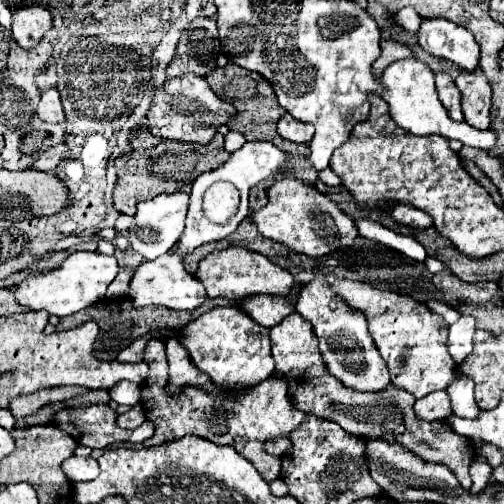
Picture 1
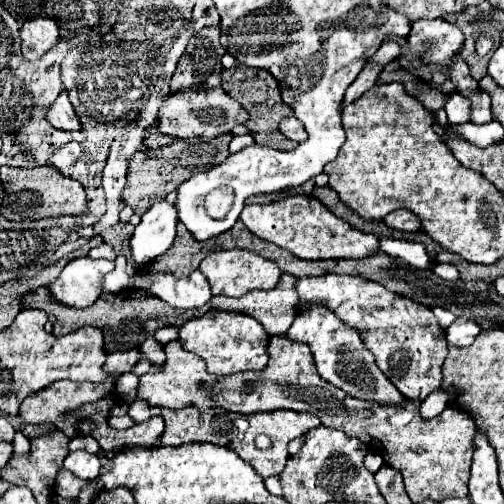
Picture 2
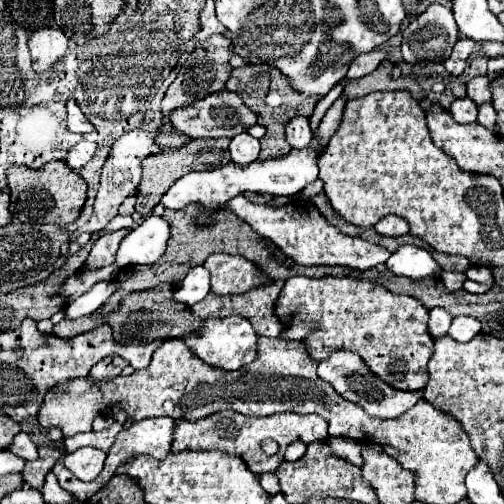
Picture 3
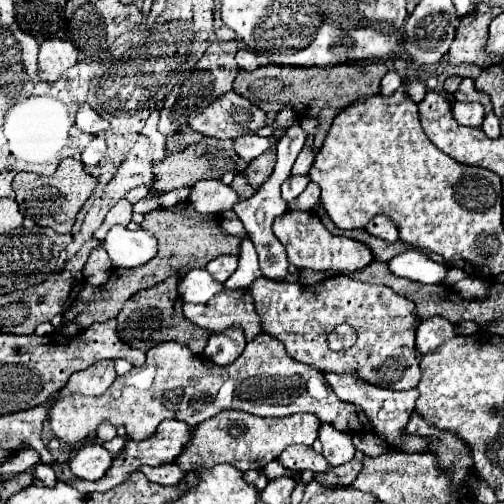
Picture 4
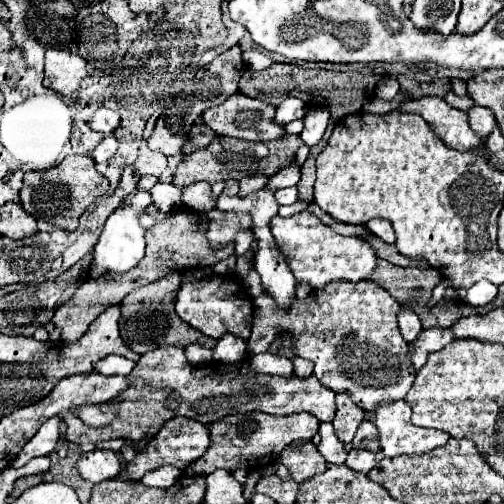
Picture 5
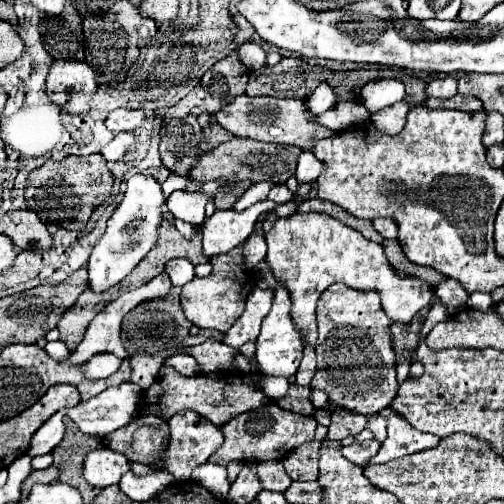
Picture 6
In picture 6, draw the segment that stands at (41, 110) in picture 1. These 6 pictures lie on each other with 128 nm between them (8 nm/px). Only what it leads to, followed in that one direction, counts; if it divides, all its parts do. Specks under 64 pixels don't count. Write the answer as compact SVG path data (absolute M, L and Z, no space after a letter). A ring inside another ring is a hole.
M114 110L106 118L106 128L112 132L132 132L144 120L144 110Z

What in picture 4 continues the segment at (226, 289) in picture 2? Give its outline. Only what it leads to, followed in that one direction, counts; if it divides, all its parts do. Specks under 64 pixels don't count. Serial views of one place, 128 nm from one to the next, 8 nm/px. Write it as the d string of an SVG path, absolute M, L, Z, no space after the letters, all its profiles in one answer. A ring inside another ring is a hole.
M218 256L216 260L210 260L208 262L206 270L214 276L216 282L222 282L224 284L234 274L236 266L238 266L238 258L236 256Z

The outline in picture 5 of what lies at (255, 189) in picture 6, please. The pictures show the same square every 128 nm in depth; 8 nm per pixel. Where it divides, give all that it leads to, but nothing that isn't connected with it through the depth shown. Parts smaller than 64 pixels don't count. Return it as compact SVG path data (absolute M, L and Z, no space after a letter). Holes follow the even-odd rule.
M292 162L282 172L268 178L268 184L272 184L272 188L278 188L278 190L286 188L286 186L296 186L298 182L300 182L300 164L298 162Z

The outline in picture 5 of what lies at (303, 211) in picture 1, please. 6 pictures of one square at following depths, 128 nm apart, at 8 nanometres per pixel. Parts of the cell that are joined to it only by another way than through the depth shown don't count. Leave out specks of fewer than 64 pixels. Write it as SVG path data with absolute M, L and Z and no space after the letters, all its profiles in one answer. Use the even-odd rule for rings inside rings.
M196 182L182 190L182 202L198 212L210 212L216 208L216 198L212 196L212 186L208 182ZM308 210L290 218L274 216L272 234L280 252L286 256L296 280L308 282L314 290L324 288L324 284L338 278L358 282L366 278L368 272L372 272L372 268L376 268L376 252L368 242L364 242L362 238L340 236L332 232L332 228L324 226L316 216L308 214Z

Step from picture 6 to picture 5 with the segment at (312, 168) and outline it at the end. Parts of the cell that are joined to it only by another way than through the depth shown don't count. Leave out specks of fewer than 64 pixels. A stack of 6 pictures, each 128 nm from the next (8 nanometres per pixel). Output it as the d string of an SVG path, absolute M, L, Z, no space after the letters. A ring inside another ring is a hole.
M326 108L308 110L304 116L304 130L300 132L300 138L304 140L304 144L308 144L308 146L318 144L326 132L328 120L330 120L330 112Z

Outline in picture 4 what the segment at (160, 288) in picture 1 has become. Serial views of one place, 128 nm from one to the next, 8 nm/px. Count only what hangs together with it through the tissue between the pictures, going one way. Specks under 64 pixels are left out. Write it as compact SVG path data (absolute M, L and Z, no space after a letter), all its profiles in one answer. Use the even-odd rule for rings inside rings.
M204 268L190 270L178 284L180 298L186 302L196 302L196 304L206 302L208 298L212 298L214 294L218 294L224 288L226 284L216 284L214 278Z

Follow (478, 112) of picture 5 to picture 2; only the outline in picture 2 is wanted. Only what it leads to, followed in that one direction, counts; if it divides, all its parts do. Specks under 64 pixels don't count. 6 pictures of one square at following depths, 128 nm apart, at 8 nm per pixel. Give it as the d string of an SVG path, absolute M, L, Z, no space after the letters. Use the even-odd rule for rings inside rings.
M450 92L448 94L448 100L444 104L444 110L446 110L448 122L452 126L468 122L468 100L464 96L460 96L458 92Z

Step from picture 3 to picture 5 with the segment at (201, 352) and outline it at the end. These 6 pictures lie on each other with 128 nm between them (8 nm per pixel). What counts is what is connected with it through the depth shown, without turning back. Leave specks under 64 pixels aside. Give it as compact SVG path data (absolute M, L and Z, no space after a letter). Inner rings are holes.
M224 334L218 344L214 346L214 360L222 362L222 364L234 364L236 360L242 360L246 354L246 342L240 340L234 334Z

